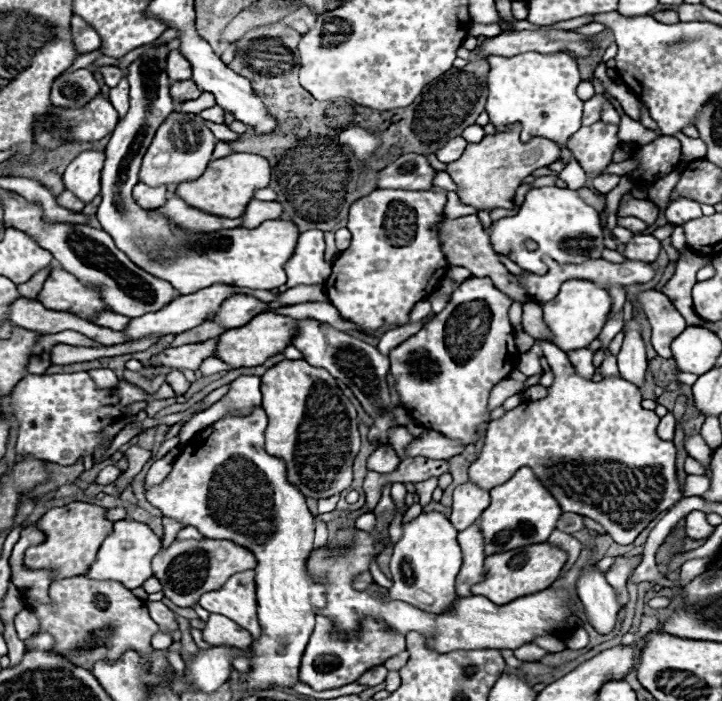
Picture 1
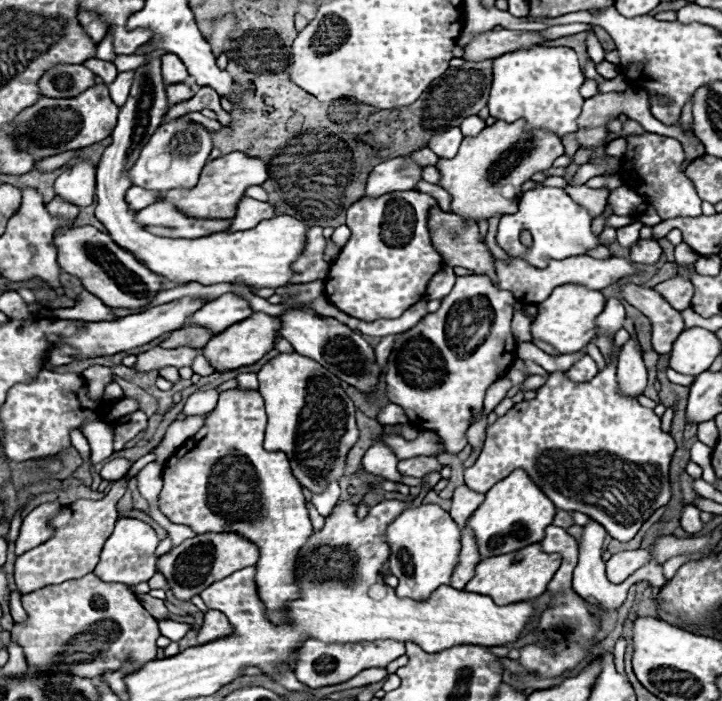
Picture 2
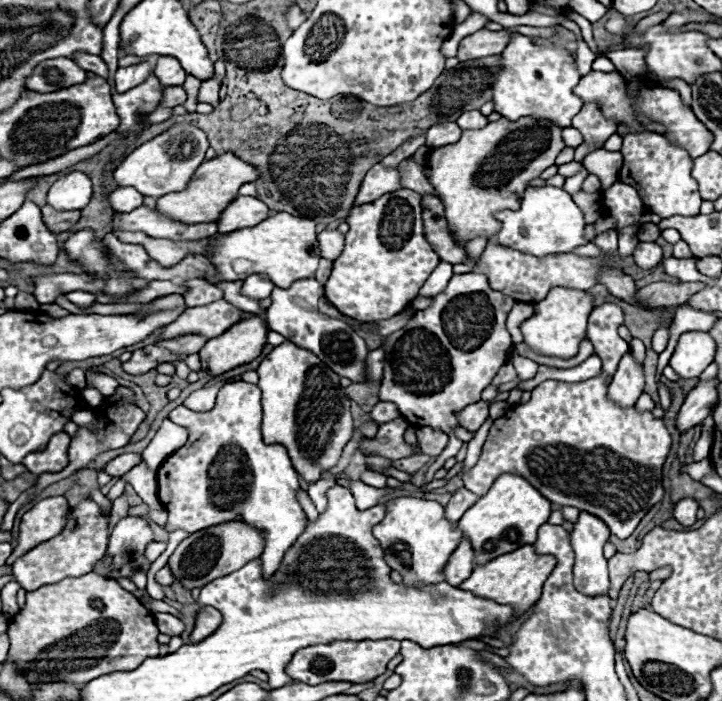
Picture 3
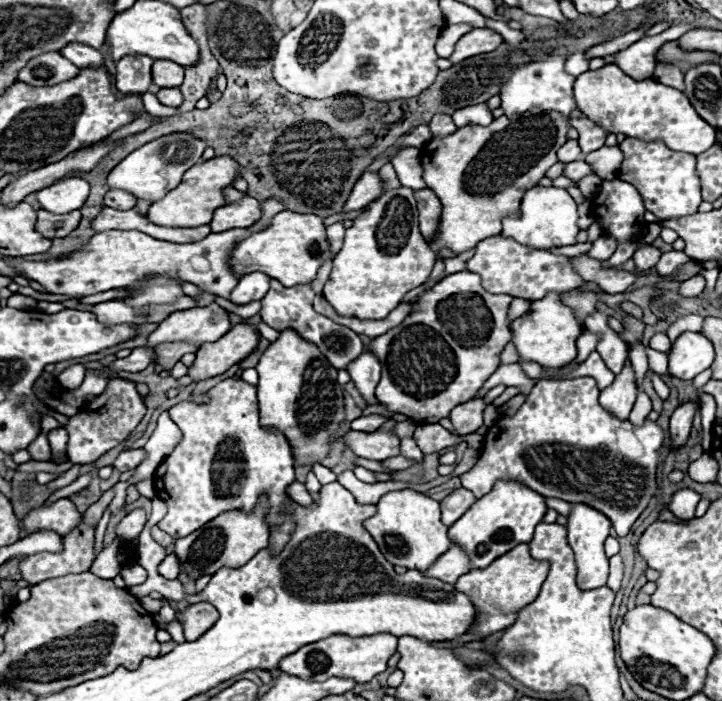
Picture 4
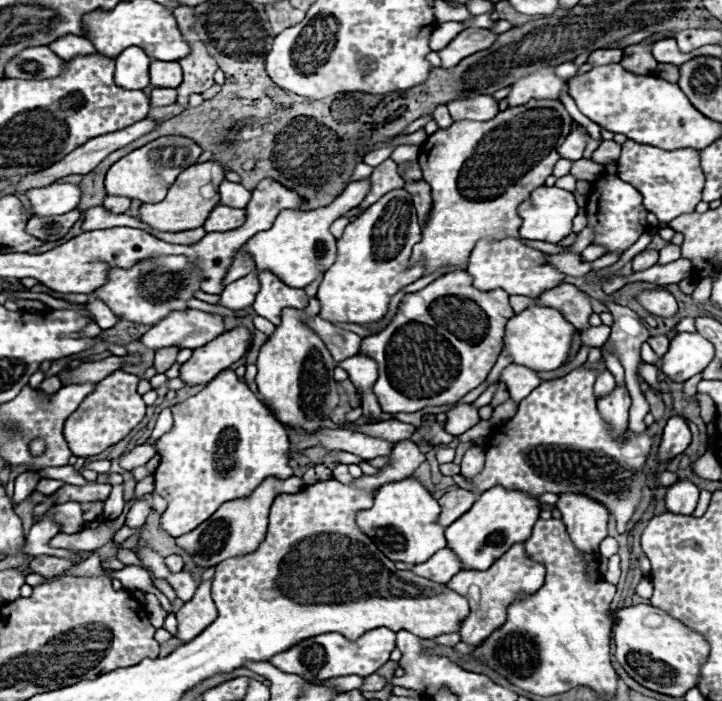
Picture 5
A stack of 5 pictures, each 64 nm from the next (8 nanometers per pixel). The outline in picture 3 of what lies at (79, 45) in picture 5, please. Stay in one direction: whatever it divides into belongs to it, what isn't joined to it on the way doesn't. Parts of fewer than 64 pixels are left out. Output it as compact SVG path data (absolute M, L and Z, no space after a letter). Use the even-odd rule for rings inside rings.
M78 54L76 56L76 64L88 72L100 74L102 78L110 78L108 74L108 64L100 58L100 56L92 56L92 54Z

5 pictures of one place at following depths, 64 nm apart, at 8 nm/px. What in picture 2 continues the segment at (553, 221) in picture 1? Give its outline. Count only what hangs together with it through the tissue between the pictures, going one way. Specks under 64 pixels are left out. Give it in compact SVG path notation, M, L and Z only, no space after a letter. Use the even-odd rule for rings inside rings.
M538 186L534 190L528 190L520 198L520 208L516 214L504 214L498 224L496 232L496 244L508 254L516 258L524 258L526 262L532 262L536 268L544 268L546 258L572 258L572 256L584 256L588 250L600 246L598 236L592 232L592 216L590 212L576 204L566 190L562 188L548 188ZM528 232L532 236L532 246L526 248L520 242L520 234Z

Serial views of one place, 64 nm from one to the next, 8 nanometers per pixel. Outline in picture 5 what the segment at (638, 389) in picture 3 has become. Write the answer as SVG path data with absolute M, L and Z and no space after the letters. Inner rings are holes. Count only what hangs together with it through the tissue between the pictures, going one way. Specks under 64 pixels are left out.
M614 388L608 396L598 400L598 410L604 414L602 418L612 424L612 432L616 438L624 436L624 428L628 426L628 410L630 410L632 398L626 388Z

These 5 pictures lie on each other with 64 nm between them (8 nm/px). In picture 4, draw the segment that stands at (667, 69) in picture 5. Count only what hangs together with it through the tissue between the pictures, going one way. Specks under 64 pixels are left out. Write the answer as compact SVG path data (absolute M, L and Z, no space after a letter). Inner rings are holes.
M657 64L653 77L662 84L675 87L676 89L685 92L684 76L683 80L679 83L679 78L682 79L682 74L675 66L670 66L668 64ZM682 86L683 88L677 88Z

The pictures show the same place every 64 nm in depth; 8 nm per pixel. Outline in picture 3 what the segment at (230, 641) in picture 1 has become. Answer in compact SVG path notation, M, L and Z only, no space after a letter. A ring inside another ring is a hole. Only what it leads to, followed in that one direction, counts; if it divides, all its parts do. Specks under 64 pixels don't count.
M204 606L200 612L198 612L198 618L196 618L196 626L194 626L194 632L190 636L190 642L200 642L204 638L208 638L208 634L214 634L218 630L222 622L222 614L216 610L216 608L210 608L210 606Z

